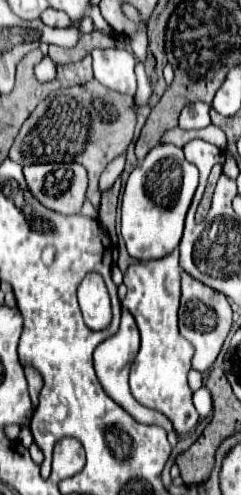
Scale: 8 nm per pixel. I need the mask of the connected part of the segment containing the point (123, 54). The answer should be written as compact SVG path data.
M94 49L94 77L108 89L134 95L136 93L136 73L134 55L128 49Z

